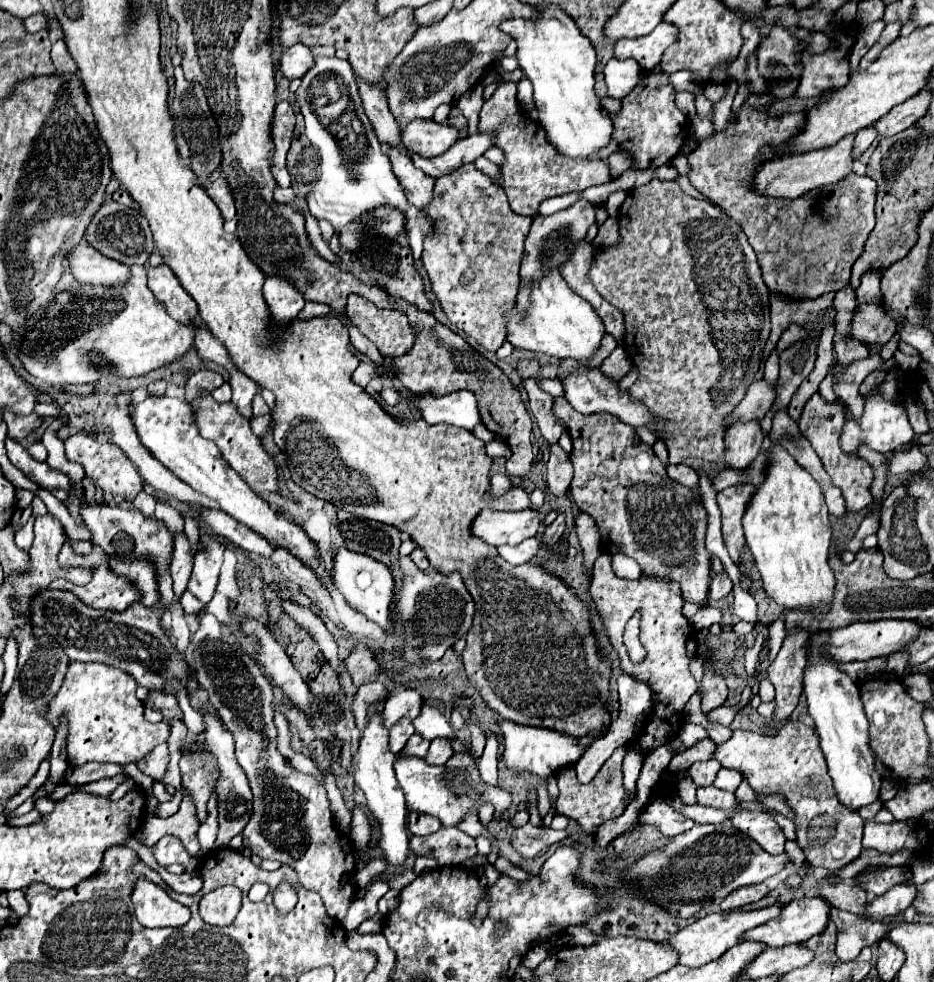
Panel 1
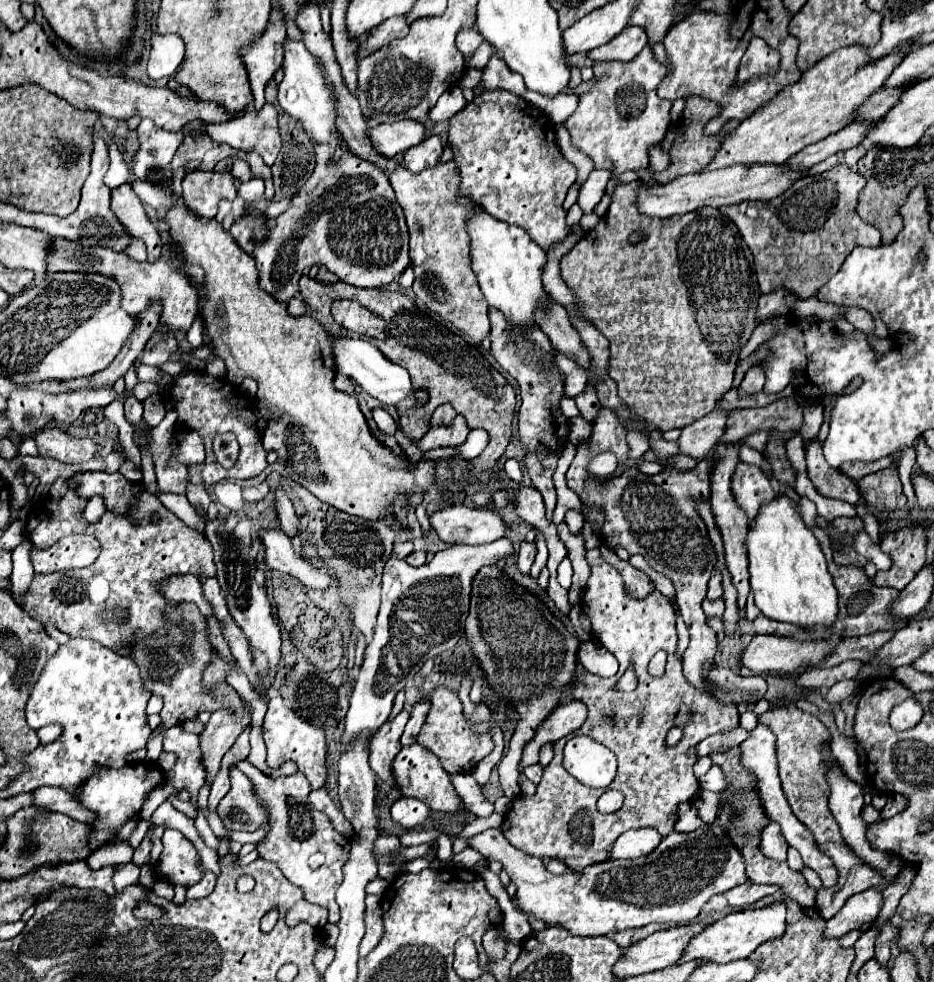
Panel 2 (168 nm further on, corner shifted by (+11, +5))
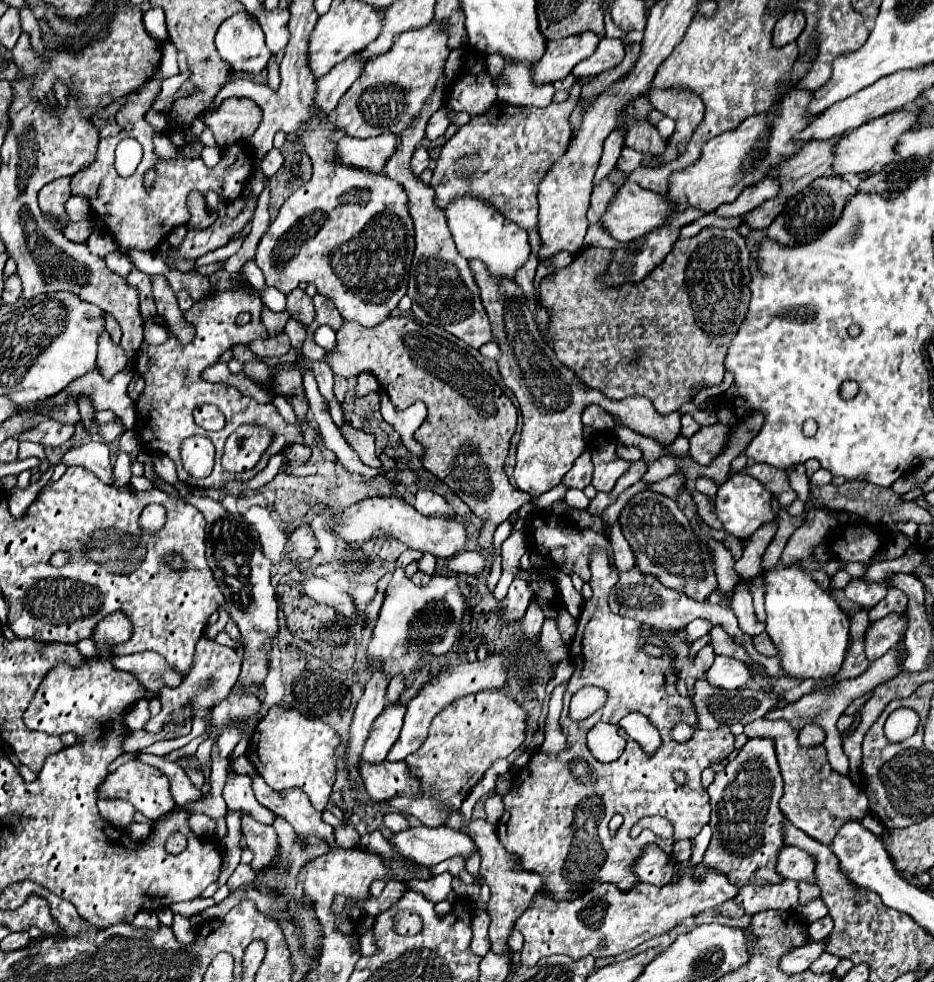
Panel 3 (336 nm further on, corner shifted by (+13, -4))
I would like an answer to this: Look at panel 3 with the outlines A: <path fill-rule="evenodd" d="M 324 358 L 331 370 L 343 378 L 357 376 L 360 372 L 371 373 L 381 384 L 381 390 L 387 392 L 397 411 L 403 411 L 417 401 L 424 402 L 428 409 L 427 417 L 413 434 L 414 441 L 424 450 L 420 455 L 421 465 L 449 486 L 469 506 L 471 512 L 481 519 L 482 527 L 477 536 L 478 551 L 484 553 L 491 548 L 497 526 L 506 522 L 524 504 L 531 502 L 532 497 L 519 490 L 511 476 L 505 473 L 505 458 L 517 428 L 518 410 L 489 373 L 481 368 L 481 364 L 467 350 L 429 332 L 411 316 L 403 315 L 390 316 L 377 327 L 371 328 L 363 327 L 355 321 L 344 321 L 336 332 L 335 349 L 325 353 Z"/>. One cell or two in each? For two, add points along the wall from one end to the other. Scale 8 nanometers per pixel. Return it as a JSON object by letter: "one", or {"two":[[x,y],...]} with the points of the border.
{"A":"one"}

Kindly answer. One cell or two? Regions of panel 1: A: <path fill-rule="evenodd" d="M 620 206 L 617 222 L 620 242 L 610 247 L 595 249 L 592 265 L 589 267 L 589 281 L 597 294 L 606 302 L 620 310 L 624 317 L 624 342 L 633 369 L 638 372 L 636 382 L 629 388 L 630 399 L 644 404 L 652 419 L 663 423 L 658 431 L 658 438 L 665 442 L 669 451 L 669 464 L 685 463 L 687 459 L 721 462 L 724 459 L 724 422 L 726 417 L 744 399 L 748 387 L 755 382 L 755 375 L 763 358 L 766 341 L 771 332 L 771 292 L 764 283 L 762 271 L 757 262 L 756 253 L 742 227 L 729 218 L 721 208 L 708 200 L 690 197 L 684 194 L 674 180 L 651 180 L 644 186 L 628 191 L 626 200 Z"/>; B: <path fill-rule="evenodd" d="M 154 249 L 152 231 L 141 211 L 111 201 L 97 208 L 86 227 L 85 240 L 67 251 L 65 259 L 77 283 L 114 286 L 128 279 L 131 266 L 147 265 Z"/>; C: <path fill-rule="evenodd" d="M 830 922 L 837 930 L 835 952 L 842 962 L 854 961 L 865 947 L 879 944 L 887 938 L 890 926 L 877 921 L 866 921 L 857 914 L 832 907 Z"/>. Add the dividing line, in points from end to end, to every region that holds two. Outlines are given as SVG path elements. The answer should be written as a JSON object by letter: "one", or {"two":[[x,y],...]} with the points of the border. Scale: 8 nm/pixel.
{"A":"one","B":{"two":[[85,239],[88,244],[105,256],[120,261],[129,268]]},"C":"one"}

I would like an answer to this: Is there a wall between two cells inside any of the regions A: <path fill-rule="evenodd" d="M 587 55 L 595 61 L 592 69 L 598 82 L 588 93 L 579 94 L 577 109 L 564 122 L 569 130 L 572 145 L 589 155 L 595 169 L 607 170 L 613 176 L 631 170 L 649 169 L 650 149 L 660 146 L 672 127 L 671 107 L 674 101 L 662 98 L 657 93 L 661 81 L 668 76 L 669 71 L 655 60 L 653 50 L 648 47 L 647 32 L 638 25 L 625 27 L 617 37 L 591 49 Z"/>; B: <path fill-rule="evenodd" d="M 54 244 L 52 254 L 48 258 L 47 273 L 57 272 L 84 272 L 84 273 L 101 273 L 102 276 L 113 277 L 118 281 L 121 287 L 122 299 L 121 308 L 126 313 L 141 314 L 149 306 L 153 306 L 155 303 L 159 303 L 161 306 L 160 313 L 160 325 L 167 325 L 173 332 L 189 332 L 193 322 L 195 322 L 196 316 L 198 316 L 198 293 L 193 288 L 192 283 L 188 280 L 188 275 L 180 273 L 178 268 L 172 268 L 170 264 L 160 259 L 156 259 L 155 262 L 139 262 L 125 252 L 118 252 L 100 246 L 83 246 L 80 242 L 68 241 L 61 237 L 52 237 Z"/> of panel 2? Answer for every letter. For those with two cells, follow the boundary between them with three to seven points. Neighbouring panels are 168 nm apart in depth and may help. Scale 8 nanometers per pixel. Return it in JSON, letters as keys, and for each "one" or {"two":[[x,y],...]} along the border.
{"A":{"two":[[647,46],[628,61],[598,60],[595,62]]},"B":"one"}

